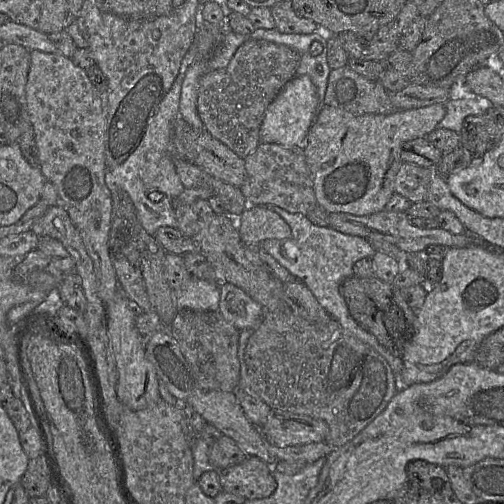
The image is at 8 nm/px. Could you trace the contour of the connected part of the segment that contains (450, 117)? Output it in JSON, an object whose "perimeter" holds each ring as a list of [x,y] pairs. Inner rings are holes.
{"perimeter":[[[464,98],[458,100],[448,100],[445,103],[446,114],[440,121],[438,127],[460,133],[462,130],[463,122],[467,116],[476,116],[483,114],[489,105],[489,100],[484,98]]]}

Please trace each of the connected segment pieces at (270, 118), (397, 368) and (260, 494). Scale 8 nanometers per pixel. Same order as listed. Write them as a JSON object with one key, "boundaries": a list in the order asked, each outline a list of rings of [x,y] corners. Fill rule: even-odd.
{"boundaries":[[[[307,75],[294,76],[268,106],[259,130],[260,143],[302,146],[319,111],[316,87]]],[[[263,205],[263,206],[268,206],[271,210],[273,210],[274,212],[276,212],[290,227],[291,229],[291,236],[289,238],[286,238],[286,239],[266,239],[264,241],[262,241],[260,243],[260,246],[267,252],[269,253],[275,260],[278,261],[278,263],[283,266],[285,269],[287,269],[297,280],[303,282],[308,288],[309,290],[312,292],[312,294],[315,296],[315,298],[317,299],[318,303],[327,311],[327,313],[332,317],[334,318],[335,320],[337,320],[339,322],[339,324],[344,328],[346,329],[347,331],[349,331],[350,333],[352,333],[357,339],[359,339],[360,341],[370,345],[372,348],[374,348],[381,356],[383,356],[386,361],[388,362],[388,364],[390,365],[392,371],[393,371],[393,374],[394,374],[394,377],[395,377],[395,380],[396,380],[396,383],[397,383],[397,390],[401,389],[402,388],[402,385],[401,385],[401,373],[402,373],[402,370],[403,370],[403,362],[402,362],[402,359],[401,357],[399,356],[396,356],[395,354],[393,354],[391,351],[389,351],[388,349],[386,349],[384,346],[382,346],[378,340],[375,338],[375,336],[373,334],[371,334],[370,332],[368,332],[367,330],[365,330],[363,327],[361,327],[354,319],[353,317],[350,315],[349,313],[349,310],[348,310],[348,307],[347,307],[347,304],[346,304],[346,301],[345,299],[343,298],[343,296],[341,295],[340,293],[340,286],[342,284],[342,282],[353,276],[354,273],[353,273],[353,267],[355,265],[355,263],[362,259],[362,258],[367,258],[367,257],[370,257],[370,258],[373,258],[373,256],[375,255],[376,251],[374,250],[374,248],[371,246],[370,242],[366,239],[366,238],[363,238],[363,237],[360,237],[360,236],[354,236],[354,235],[348,235],[348,234],[344,234],[342,232],[339,232],[339,231],[336,231],[332,228],[330,228],[329,226],[327,227],[322,227],[322,226],[317,226],[315,224],[313,224],[308,218],[306,218],[306,216],[300,214],[300,213],[290,213],[276,205]]],[[[257,456],[242,463],[217,470],[222,490],[246,500],[269,497],[276,489],[271,465]]]]}

